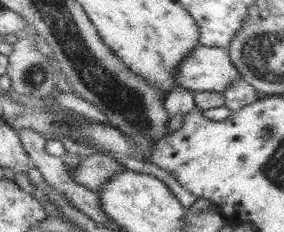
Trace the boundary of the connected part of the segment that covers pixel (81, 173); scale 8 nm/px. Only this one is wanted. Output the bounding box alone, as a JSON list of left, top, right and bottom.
[72,151,126,192]

